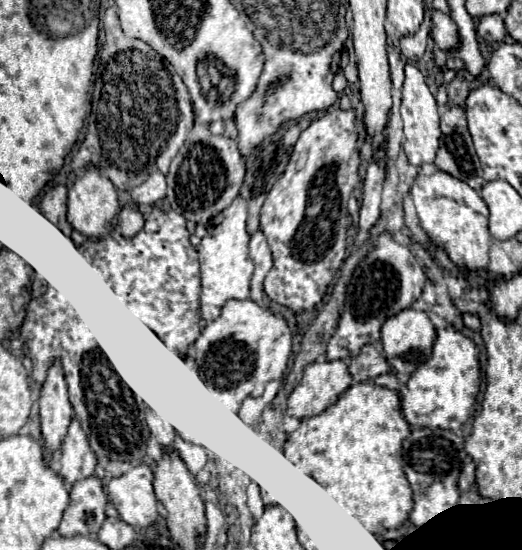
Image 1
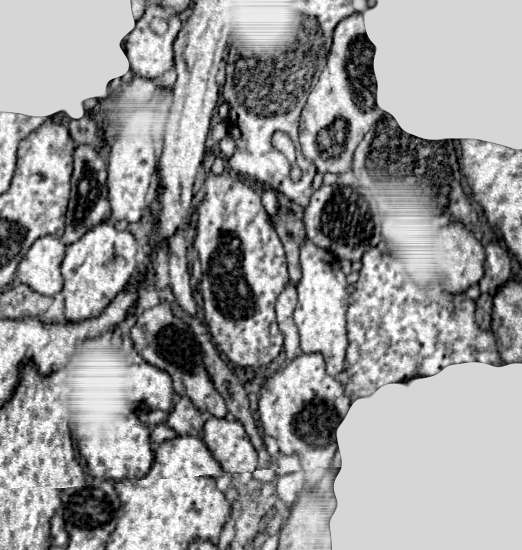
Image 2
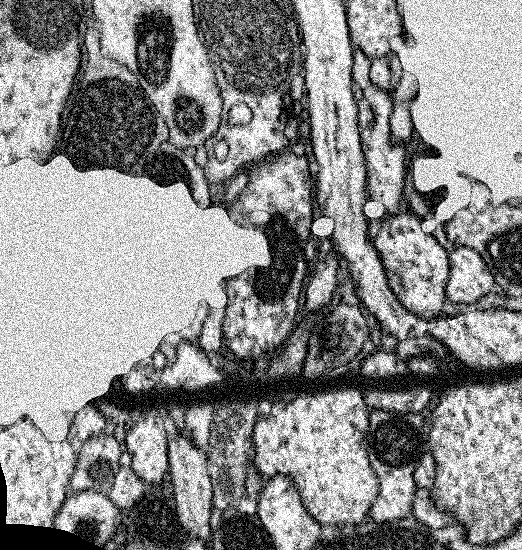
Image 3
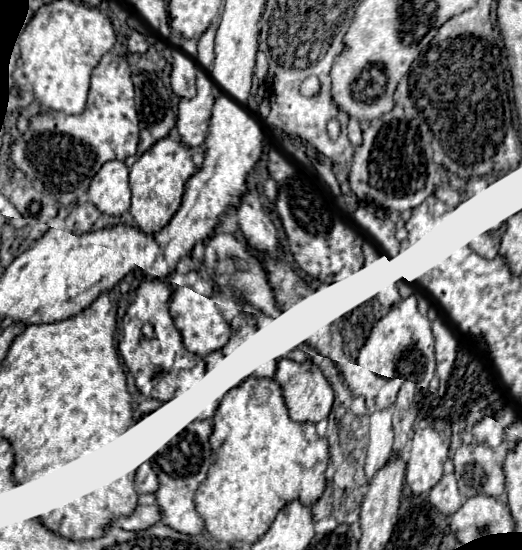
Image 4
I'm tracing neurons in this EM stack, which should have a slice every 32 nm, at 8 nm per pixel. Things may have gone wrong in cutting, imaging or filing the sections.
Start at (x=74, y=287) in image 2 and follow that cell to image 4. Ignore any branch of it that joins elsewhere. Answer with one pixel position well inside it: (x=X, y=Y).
(x=156, y=180)

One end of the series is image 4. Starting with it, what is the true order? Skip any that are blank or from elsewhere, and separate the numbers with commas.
4, 3, 2, 1

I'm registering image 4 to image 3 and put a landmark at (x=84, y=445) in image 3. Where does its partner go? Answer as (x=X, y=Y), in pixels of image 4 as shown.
(x=491, y=449)

